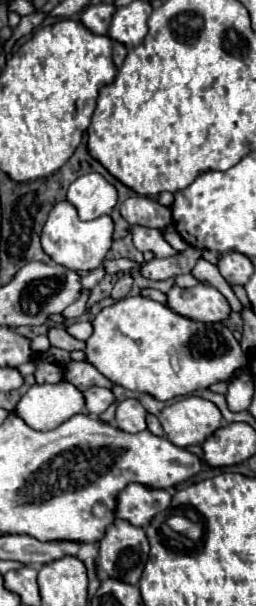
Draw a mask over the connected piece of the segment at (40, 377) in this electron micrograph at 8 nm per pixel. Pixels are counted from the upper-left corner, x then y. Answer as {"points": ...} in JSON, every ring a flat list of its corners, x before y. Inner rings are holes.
{"points":[[36,355,36,371,34,371,36,383,60,383,64,379,64,365,60,363,48,363,42,361,40,355]]}

